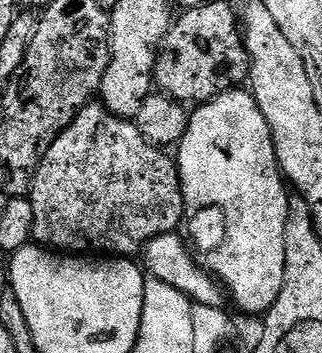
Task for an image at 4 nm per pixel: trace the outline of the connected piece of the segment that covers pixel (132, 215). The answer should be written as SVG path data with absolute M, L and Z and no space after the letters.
M93 101L81 109L70 126L57 137L54 145L46 149L46 157L38 165L32 178L30 200L33 205L34 221L31 238L39 246L47 247L57 253L107 253L112 257L136 257L143 252L144 244L149 243L154 237L171 235L184 222L184 190L180 187L180 168L177 160L167 155L167 150L152 144L136 127L130 119L120 119L114 113L105 109L103 103Z

